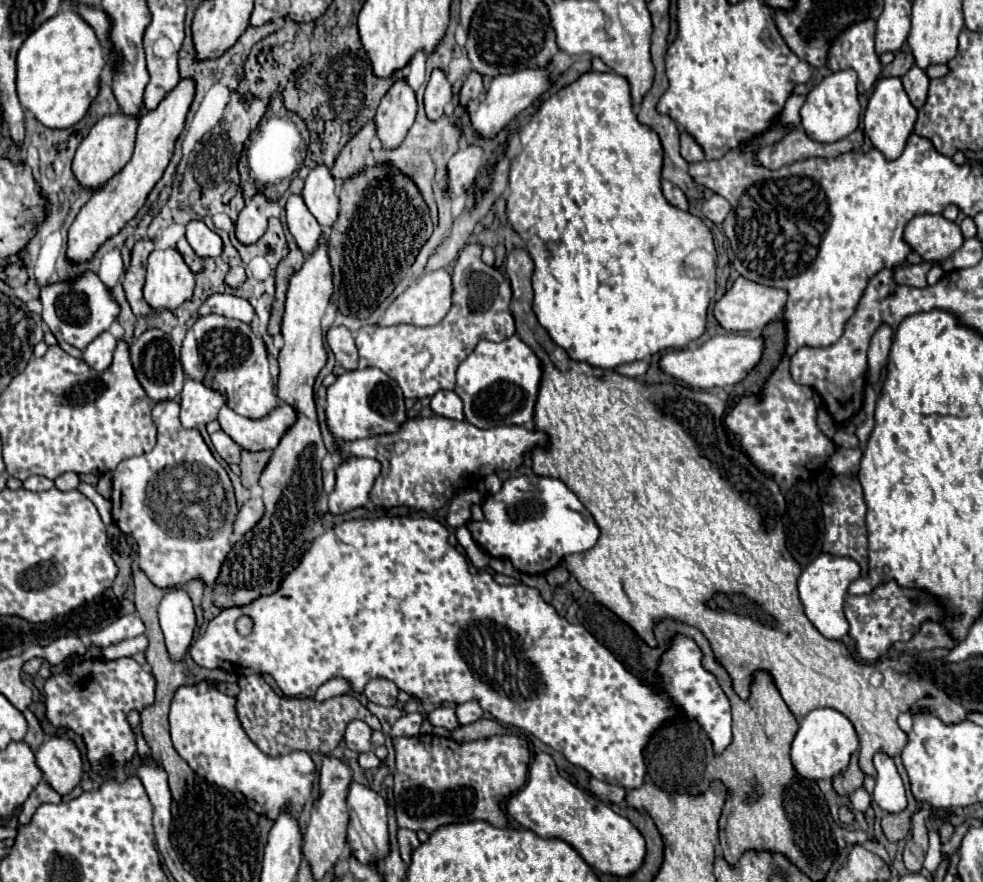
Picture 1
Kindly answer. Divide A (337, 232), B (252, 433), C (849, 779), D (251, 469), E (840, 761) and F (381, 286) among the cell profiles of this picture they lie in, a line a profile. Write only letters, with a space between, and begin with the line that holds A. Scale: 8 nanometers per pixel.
A F
B
C
D
E

